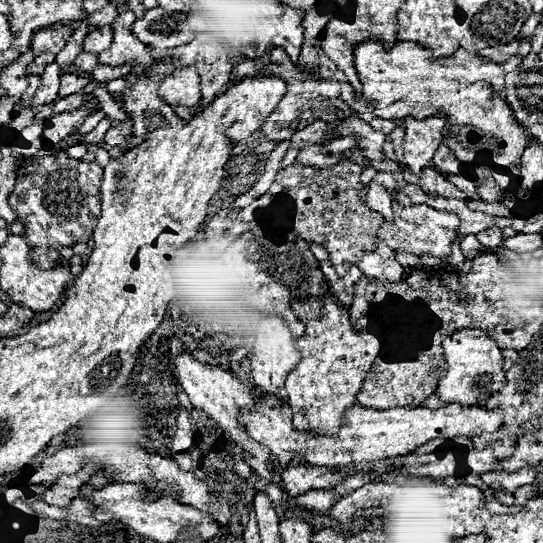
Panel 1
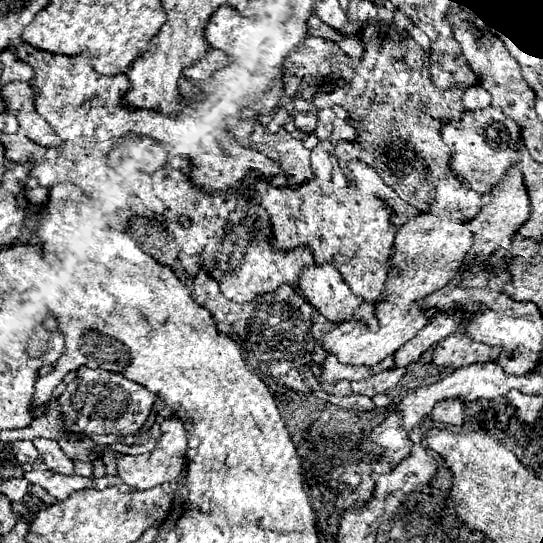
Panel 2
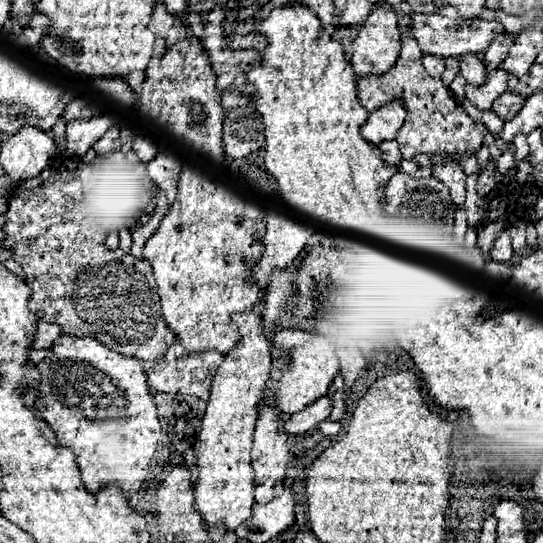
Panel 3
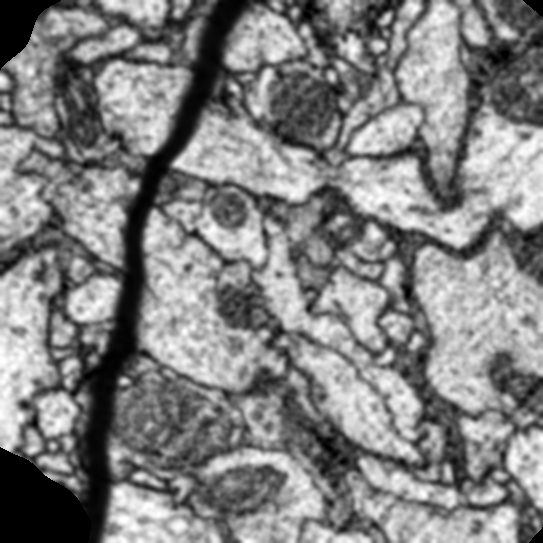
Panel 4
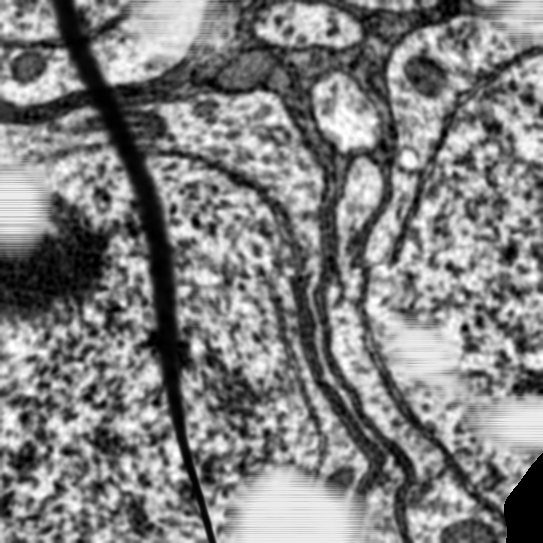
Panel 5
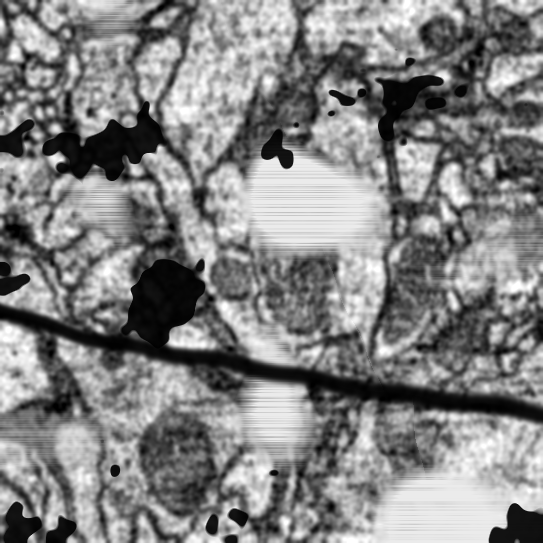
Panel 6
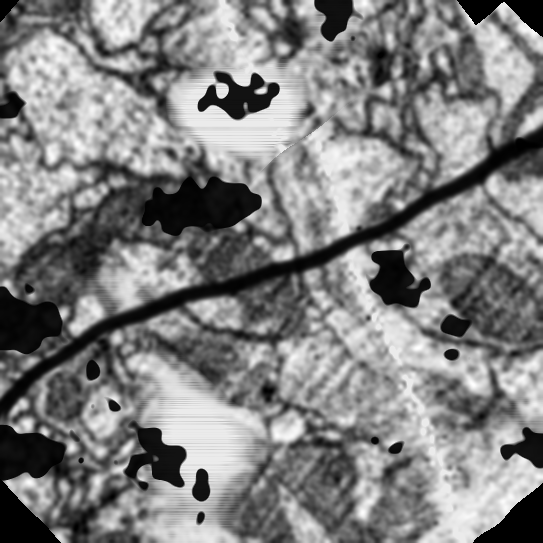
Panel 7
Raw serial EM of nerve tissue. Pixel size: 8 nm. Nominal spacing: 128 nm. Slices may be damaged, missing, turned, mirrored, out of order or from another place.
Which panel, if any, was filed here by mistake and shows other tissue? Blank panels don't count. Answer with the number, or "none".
5

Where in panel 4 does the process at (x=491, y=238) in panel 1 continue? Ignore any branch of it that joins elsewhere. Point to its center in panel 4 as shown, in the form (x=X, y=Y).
(x=57, y=411)

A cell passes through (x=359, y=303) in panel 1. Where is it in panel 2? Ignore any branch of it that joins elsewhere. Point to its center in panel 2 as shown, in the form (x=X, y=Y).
(x=394, y=89)

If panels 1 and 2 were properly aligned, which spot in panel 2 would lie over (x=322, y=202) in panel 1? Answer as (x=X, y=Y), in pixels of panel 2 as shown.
(x=225, y=168)

